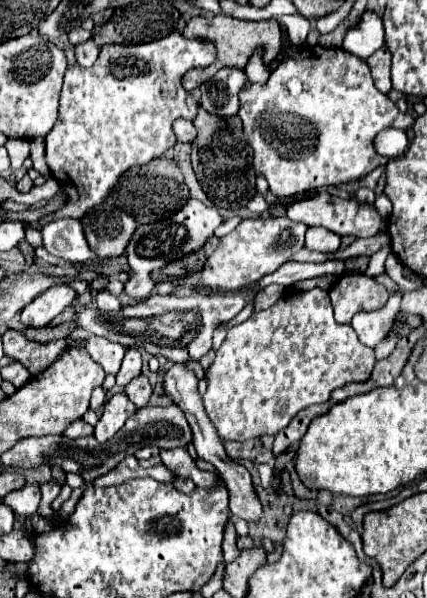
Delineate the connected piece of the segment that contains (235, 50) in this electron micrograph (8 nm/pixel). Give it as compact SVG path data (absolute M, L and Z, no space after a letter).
M194 17L188 21L186 29L184 29L184 35L188 39L210 39L216 49L218 49L218 59L206 67L206 69L194 69L194 71L188 71L188 75L184 75L182 79L182 85L192 91L196 87L200 87L202 83L206 83L218 69L222 67L236 67L236 69L244 69L248 59L252 57L252 53L260 47L264 49L262 51L262 61L266 65L270 65L274 61L274 57L280 53L280 43L282 43L282 31L280 31L280 25L276 21L246 21L246 19L230 19L230 17L212 17L212 19L206 19L206 17Z

